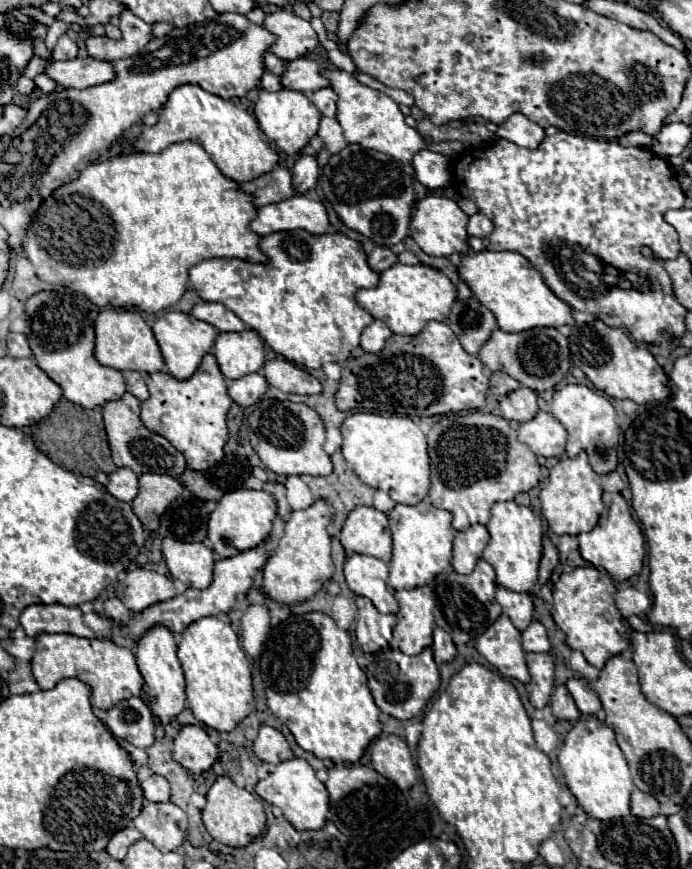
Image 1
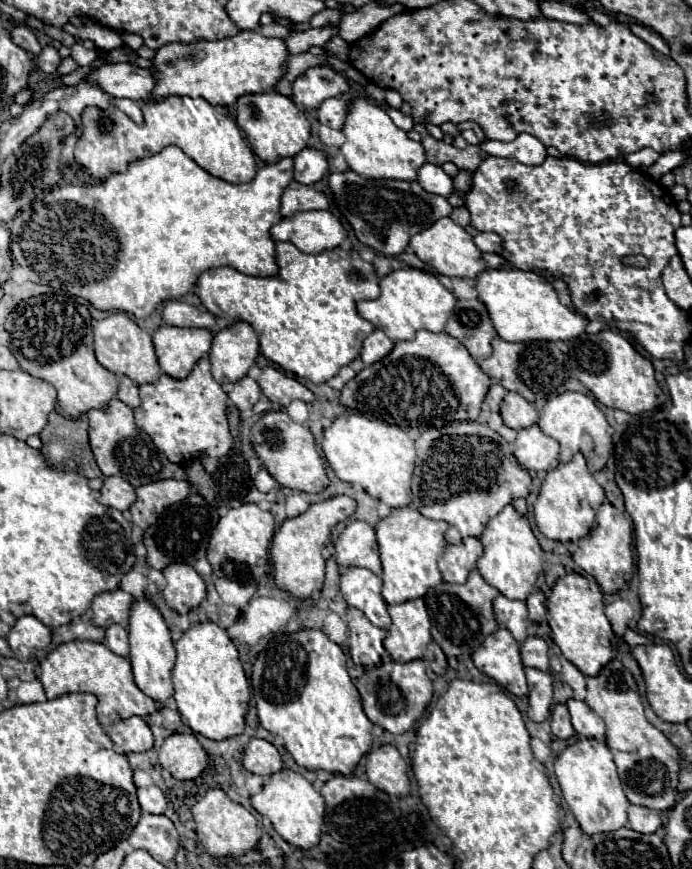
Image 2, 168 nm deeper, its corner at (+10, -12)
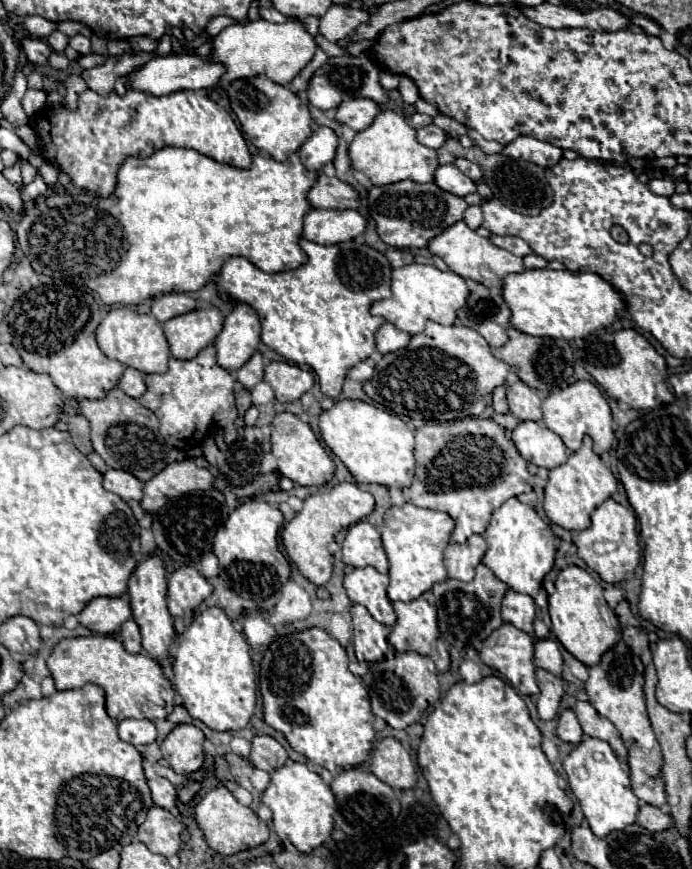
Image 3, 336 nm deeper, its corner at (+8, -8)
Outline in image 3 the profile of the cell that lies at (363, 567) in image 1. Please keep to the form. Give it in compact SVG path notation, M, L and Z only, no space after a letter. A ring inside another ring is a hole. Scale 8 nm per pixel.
M362 567L362 569L352 569L344 577L344 589L348 597L354 603L364 605L370 615L392 627L396 623L396 613L392 609L392 601L386 595L388 589L388 575L376 571L374 567Z

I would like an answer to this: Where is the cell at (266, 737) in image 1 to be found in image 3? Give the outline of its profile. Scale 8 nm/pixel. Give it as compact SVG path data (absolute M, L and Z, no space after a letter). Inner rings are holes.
M254 737L250 763L262 771L276 771L288 761L288 753L274 737Z

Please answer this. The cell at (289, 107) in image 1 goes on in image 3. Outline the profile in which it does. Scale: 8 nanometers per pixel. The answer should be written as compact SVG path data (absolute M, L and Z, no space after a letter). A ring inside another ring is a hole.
M266 75L232 81L228 85L228 99L242 125L242 131L246 133L246 139L276 161L286 161L312 133L312 117L308 113L308 105L302 103L298 95L288 87L270 81Z

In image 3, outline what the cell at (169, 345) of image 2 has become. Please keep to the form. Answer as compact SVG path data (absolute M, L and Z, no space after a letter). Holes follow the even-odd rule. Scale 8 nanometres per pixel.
M198 307L168 319L162 327L176 359L194 359L222 331L224 315L218 307Z

